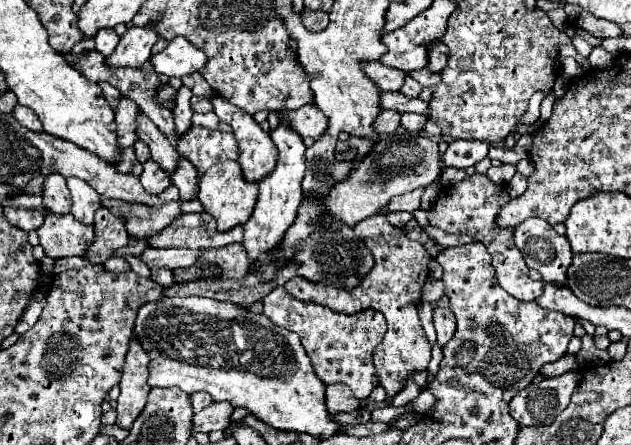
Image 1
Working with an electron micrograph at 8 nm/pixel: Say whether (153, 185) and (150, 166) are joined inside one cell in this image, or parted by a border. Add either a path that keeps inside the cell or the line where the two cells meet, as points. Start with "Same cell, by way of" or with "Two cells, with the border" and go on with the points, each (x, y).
Same cell, by way of (152, 181)

